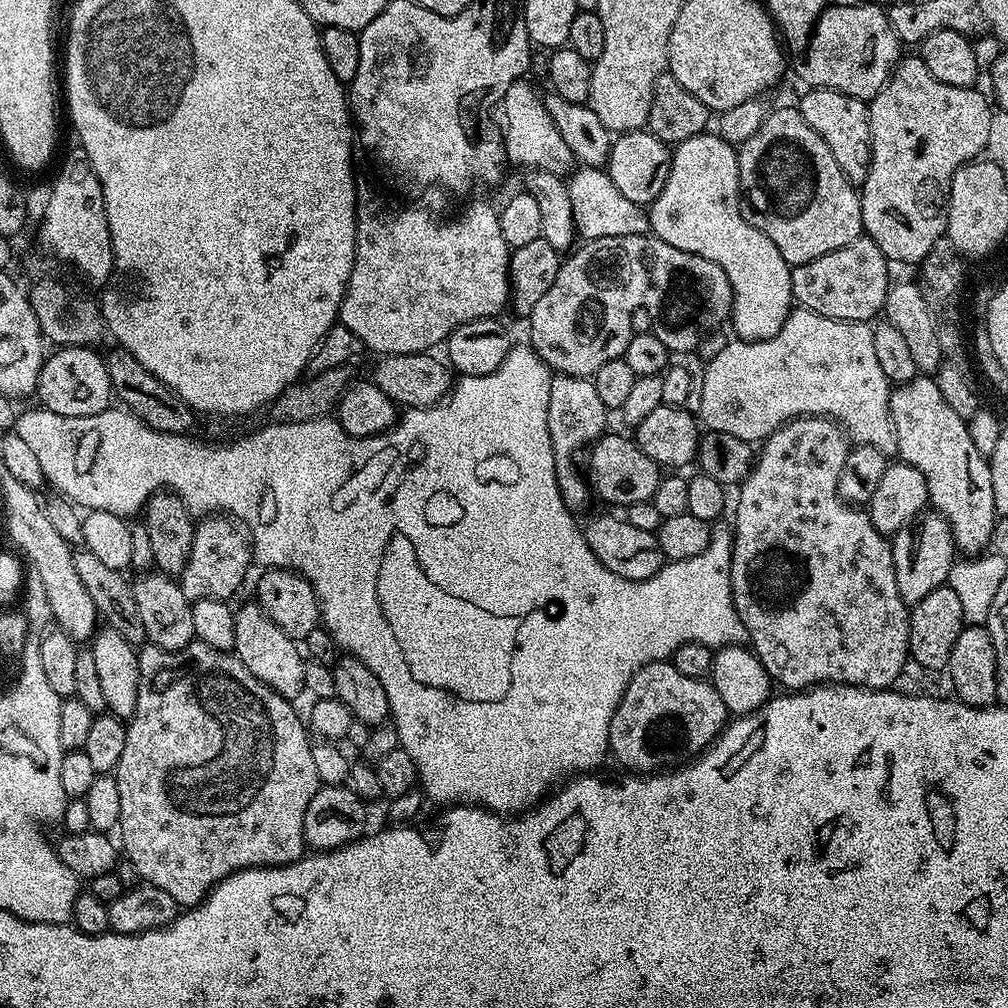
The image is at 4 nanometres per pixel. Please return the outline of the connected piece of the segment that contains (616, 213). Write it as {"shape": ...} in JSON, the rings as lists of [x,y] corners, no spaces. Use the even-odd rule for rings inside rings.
{"shape":[[[577,167],[567,177],[566,183],[570,192],[570,206],[574,210],[576,235],[581,241],[643,236],[649,231],[647,211],[641,205],[630,202],[630,198],[625,198],[604,168]]]}

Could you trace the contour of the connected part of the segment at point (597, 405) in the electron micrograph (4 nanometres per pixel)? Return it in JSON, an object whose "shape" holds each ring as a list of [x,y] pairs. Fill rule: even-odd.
{"shape":[[[559,374],[553,375],[552,381],[550,382],[550,406],[548,407],[548,429],[550,430],[550,442],[554,446],[554,458],[556,459],[556,478],[558,480],[558,490],[562,496],[562,502],[564,505],[573,510],[579,510],[580,507],[583,506],[584,503],[587,502],[588,496],[590,497],[590,485],[586,479],[585,473],[583,471],[580,472],[576,469],[576,451],[579,448],[587,449],[589,445],[593,442],[600,439],[601,436],[605,435],[606,427],[604,428],[604,423],[607,422],[609,413],[606,411],[604,407],[604,403],[602,402],[602,398],[598,398],[598,390],[594,390],[594,386],[592,385],[591,379],[582,377],[582,376],[561,376]]]}

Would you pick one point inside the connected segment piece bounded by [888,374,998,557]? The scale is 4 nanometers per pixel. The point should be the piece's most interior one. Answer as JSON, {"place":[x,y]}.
{"place":[929,436]}

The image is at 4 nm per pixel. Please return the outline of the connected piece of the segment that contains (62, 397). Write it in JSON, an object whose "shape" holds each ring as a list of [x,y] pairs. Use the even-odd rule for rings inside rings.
{"shape":[[[60,346],[56,353],[49,355],[44,361],[42,370],[38,374],[38,382],[34,393],[39,407],[50,410],[54,414],[63,416],[89,416],[90,414],[102,414],[114,404],[114,393],[110,386],[110,370],[106,370],[106,362],[101,353],[96,353],[95,347],[89,346]]]}

